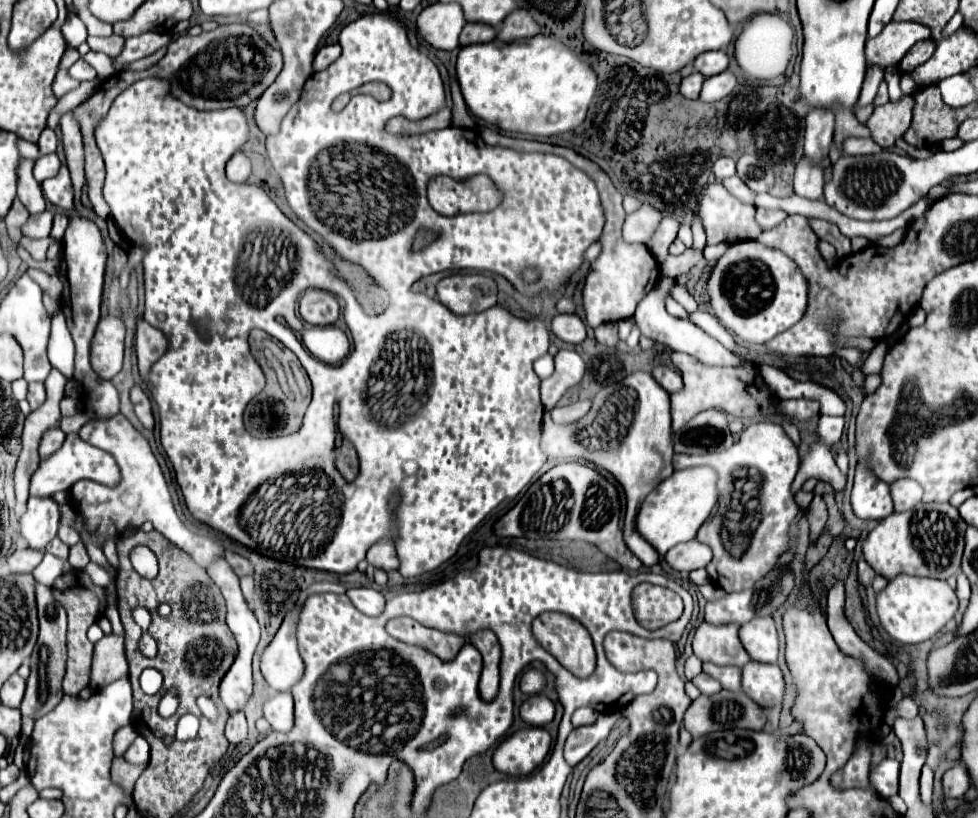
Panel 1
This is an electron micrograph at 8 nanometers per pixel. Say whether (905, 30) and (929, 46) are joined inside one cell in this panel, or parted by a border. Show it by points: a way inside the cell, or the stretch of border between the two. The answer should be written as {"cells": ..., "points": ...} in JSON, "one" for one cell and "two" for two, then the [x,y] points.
{"cells":"two","points":[[897,64],[900,63],[900,61],[907,54],[907,52],[917,42],[927,40],[928,38],[930,38]]}

